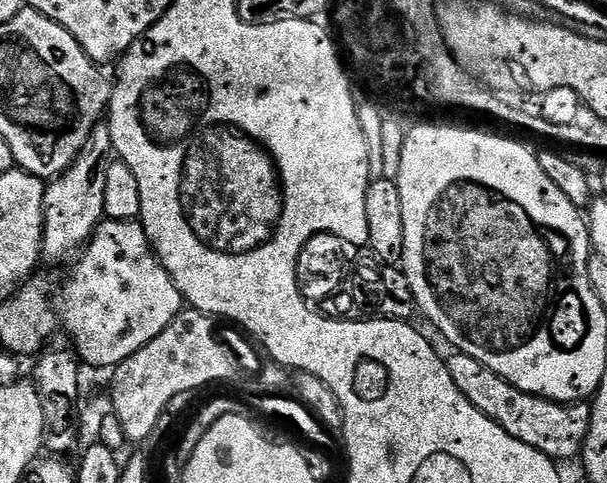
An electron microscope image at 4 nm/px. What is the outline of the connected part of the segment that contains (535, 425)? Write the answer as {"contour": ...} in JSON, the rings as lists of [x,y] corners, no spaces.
{"contour":[[[459,351],[453,355],[446,360],[446,365],[448,374],[452,374],[452,382],[460,386],[460,394],[464,394],[464,398],[468,398],[476,410],[508,430],[512,438],[520,438],[520,442],[540,450],[555,462],[570,460],[573,456],[575,459],[581,453],[590,425],[589,403],[557,404],[554,400],[545,400],[543,396],[533,396],[500,378],[500,374],[484,366],[484,362]]]}

